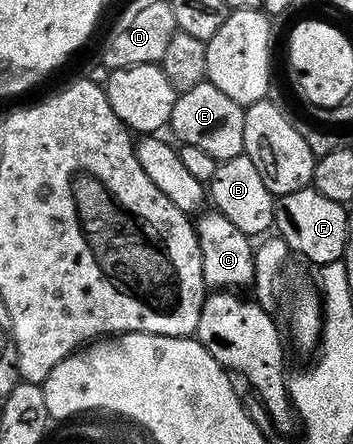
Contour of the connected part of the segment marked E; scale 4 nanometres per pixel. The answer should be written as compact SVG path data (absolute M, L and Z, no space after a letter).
M208 80L199 83L199 87L191 87L191 91L177 94L175 107L171 107L171 119L168 128L178 137L181 145L199 147L207 151L218 163L227 159L235 159L244 154L243 147L243 115L245 109L235 99L223 95L219 87Z

